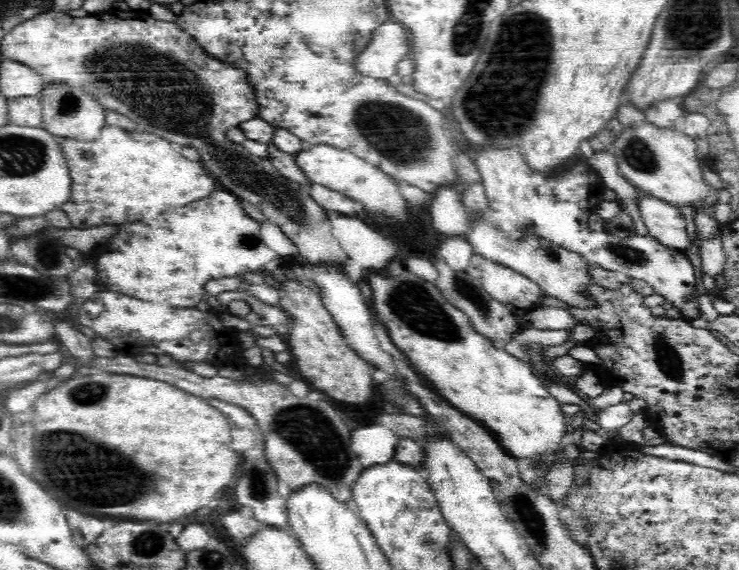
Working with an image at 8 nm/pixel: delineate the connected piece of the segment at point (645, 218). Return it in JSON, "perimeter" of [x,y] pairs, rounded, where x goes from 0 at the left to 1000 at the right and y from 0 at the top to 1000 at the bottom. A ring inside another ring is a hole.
{"perimeter":[[[869,340],[863,351],[867,386],[876,400],[876,409],[904,435],[927,439],[935,426],[928,405],[928,386],[920,374],[920,365]]]}

